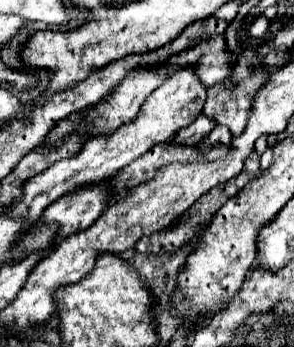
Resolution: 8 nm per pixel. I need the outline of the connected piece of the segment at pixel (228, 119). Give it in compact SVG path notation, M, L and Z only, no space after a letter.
M260 67L260 69L254 69L250 77L242 79L234 87L230 81L224 81L212 87L208 91L204 113L216 119L220 125L226 125L232 131L232 135L240 135L246 127L252 99L268 77L270 73L264 67Z

